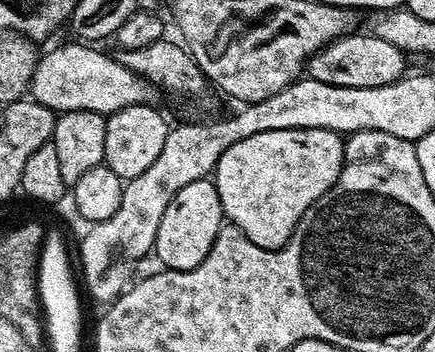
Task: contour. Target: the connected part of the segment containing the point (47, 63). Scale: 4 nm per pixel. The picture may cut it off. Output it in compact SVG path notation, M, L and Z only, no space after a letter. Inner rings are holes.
M88 43L60 45L41 56L36 64L30 86L31 100L50 107L59 115L66 111L94 111L110 114L122 111L122 107L135 105L156 105L161 90L151 85L145 77L139 77L130 67L122 67L115 56L103 53L103 48Z

